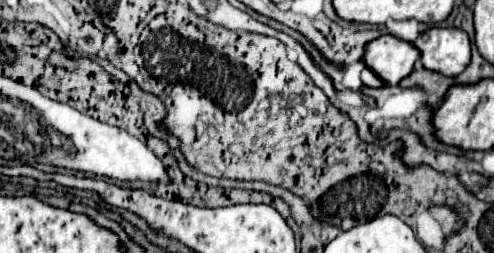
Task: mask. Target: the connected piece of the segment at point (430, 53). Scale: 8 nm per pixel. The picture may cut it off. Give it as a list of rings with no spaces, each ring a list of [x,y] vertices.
[[[431,27],[413,43],[421,51],[421,63],[447,77],[457,77],[471,61],[471,41],[463,29]]]

